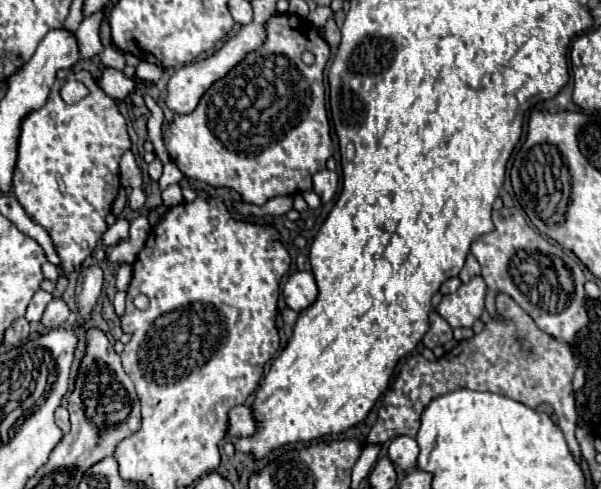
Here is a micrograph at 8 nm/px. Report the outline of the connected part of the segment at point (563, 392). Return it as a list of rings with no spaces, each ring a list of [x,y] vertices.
[[[507,295],[497,297],[497,313],[501,313],[501,319],[487,321],[479,335],[459,341],[437,361],[427,361],[419,353],[409,355],[403,361],[389,393],[385,393],[381,399],[379,417],[367,437],[367,443],[385,443],[397,435],[415,437],[419,431],[421,411],[429,405],[429,399],[443,395],[449,389],[467,387],[475,391],[505,395],[531,409],[541,403],[549,403],[559,419],[559,427],[567,439],[573,459],[581,465],[583,455],[575,439],[577,411],[571,387],[573,371],[577,365],[573,361],[571,349],[545,335],[533,323],[533,319],[529,319],[529,315],[525,315],[525,311],[521,311],[521,307],[517,307],[517,303],[513,303],[513,299],[509,299]]]

